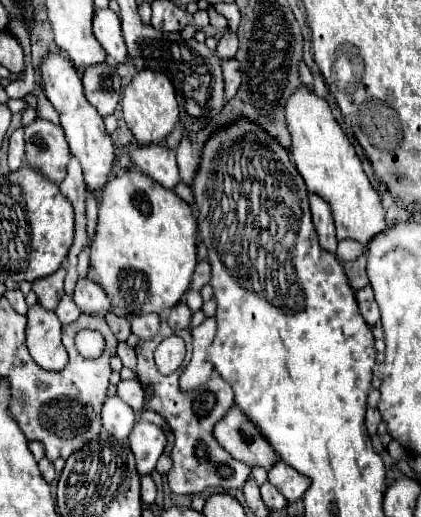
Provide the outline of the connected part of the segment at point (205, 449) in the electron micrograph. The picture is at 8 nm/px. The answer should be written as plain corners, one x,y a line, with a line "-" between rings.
162,323
160,331
156,333
156,339
138,339
138,343
136,343
140,379
144,383
152,383
152,387
154,387
154,395
150,399
146,399
146,409
160,413
176,437
176,443
172,449
174,465
172,465
170,473
166,475
168,485
178,495
200,493
206,487
240,489
246,483
246,479
250,477
250,467
244,465
242,461
236,461
232,455
228,455
228,451
224,451
224,447
220,447
212,435
214,425
226,415
228,407
232,407
232,403
234,403
232,387
228,383
224,383
224,379
220,379
220,375
212,375
204,383
204,387
198,387
194,393
180,391
178,377
184,371
186,361
172,375
160,375
154,365
152,353
156,349
156,345
168,335
172,335
172,329
166,323

